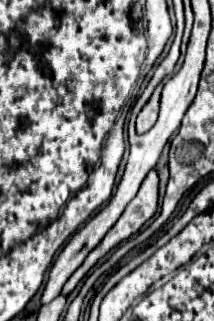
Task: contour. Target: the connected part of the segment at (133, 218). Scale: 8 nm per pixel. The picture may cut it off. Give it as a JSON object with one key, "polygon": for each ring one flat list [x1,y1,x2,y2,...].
{"polygon":[[150,170,148,176,144,178,142,186,140,186,140,194,136,194,136,198,128,204,128,210,124,210,124,214,120,216,120,220,104,236,104,240,100,242,100,246,96,246,88,254,88,258,84,260,84,264,68,278,68,282,62,288,62,294,70,294,78,286,78,282,86,276,86,272,100,258,104,258,112,248,116,248,118,244,122,244,124,240,128,240,132,234,136,234,144,226,144,222,148,222,156,214,156,210,158,210,158,172]]}

